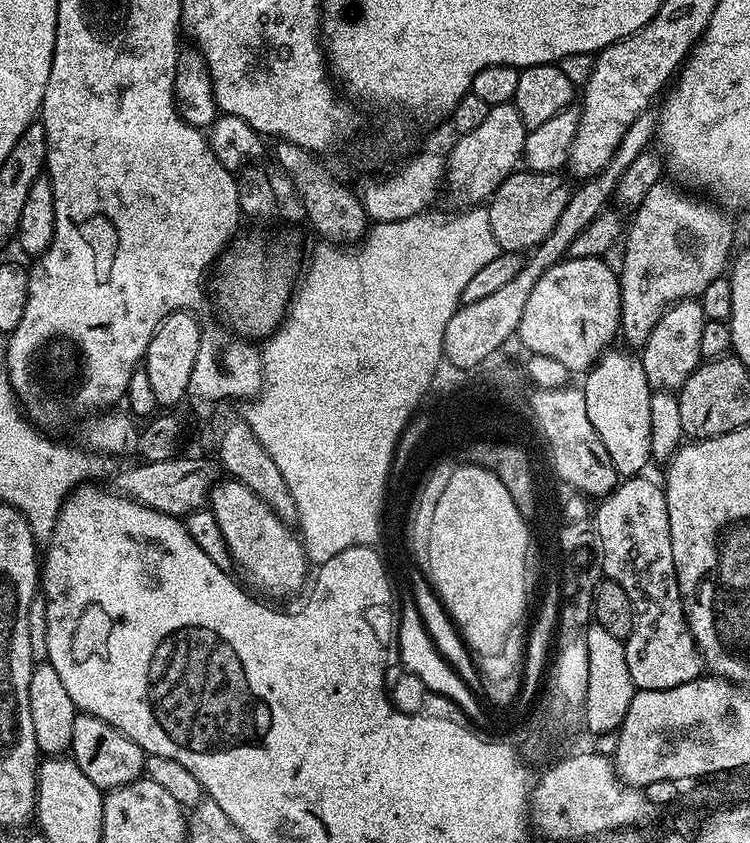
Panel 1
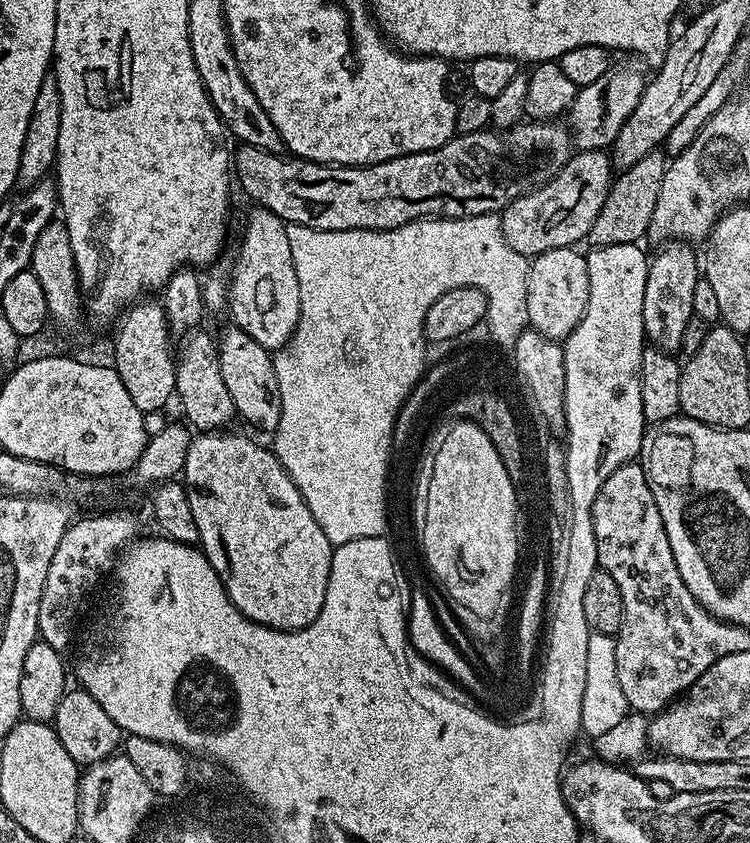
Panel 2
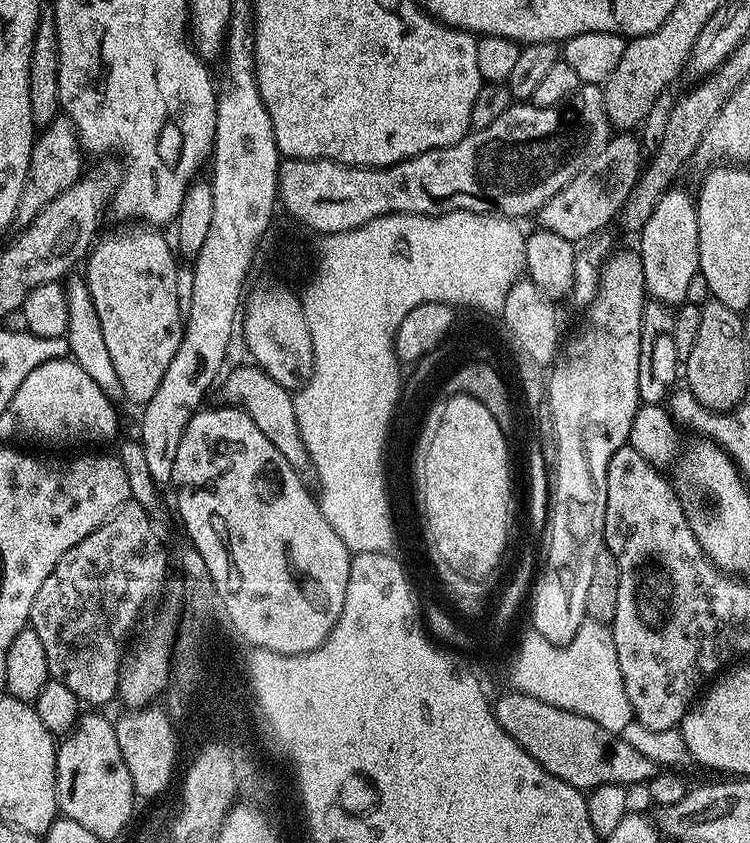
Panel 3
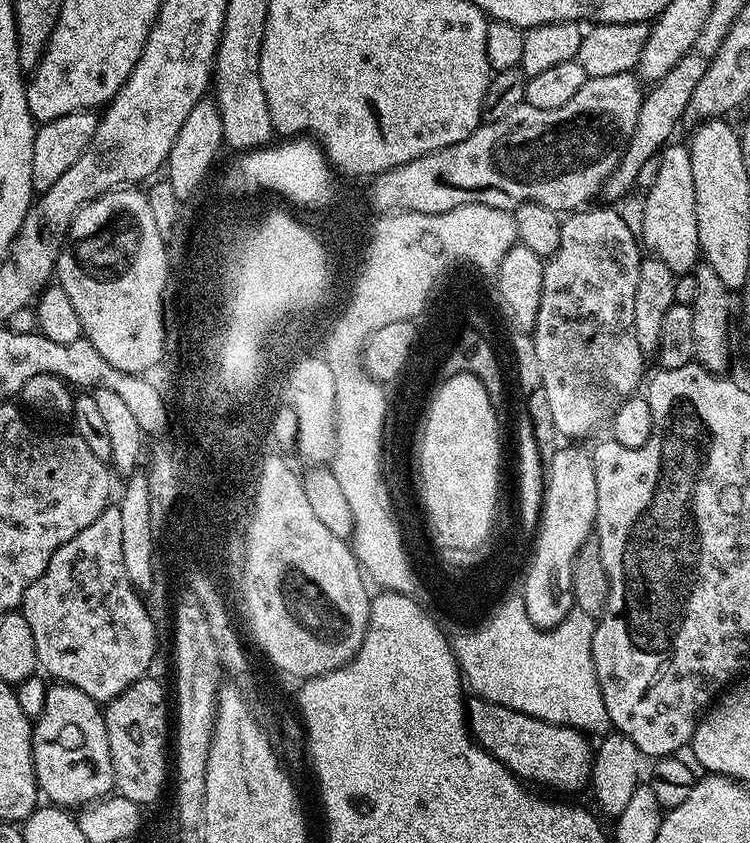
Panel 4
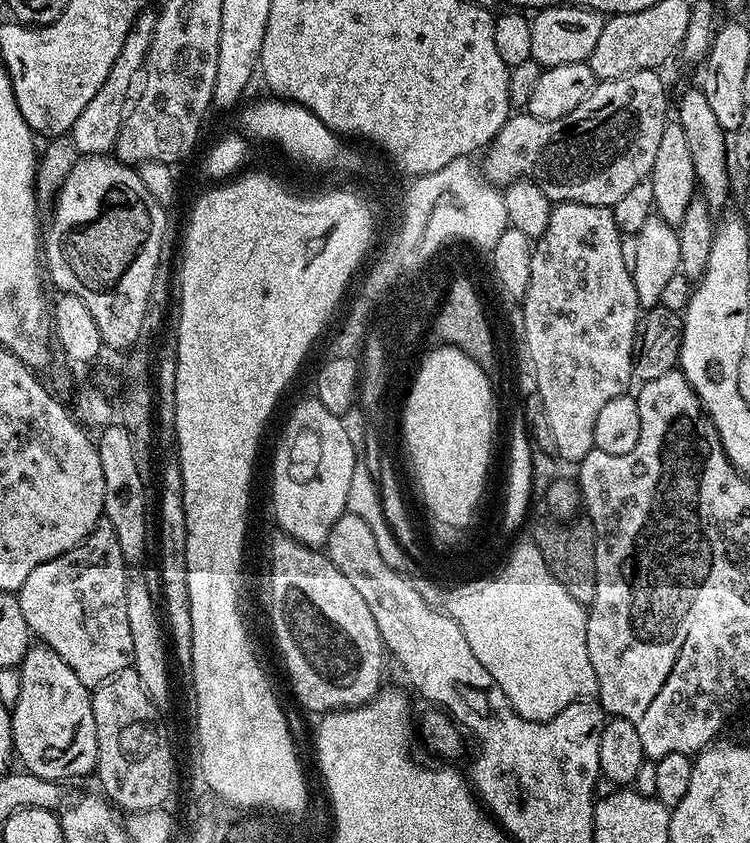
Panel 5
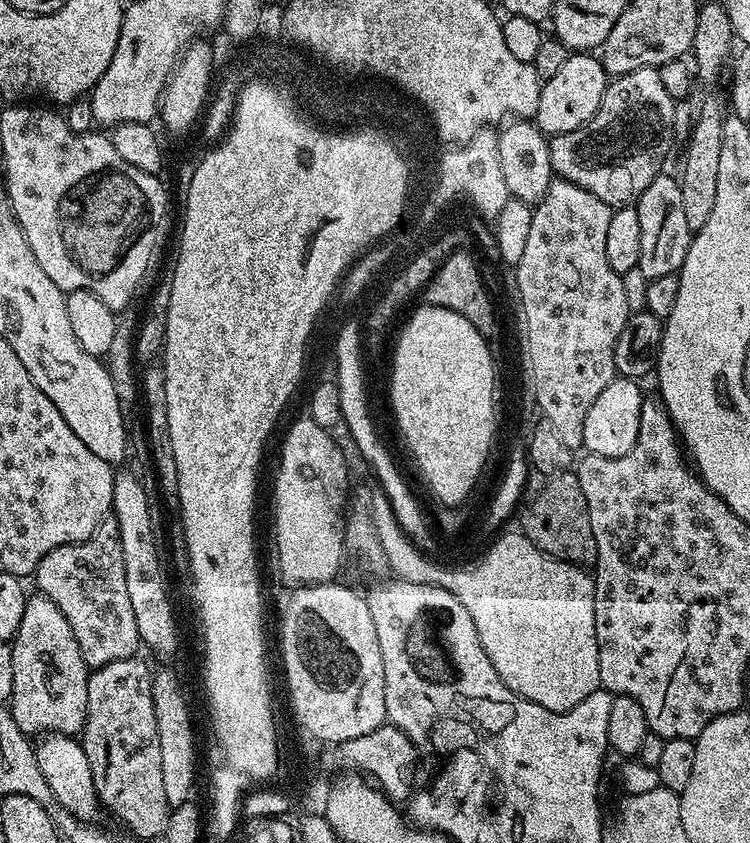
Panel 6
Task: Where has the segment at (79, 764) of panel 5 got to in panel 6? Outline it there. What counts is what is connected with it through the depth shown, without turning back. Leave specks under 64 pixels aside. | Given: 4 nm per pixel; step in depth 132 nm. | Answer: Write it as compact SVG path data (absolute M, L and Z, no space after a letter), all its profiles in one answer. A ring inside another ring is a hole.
M39 594L28 596L22 614L22 622L16 635L10 641L13 656L14 680L10 699L10 711L18 730L22 730L29 738L40 738L45 734L75 737L83 733L86 722L86 694L90 669L82 658L82 650L74 638L74 630L70 630L70 622L66 622L66 614L50 602L50 598Z

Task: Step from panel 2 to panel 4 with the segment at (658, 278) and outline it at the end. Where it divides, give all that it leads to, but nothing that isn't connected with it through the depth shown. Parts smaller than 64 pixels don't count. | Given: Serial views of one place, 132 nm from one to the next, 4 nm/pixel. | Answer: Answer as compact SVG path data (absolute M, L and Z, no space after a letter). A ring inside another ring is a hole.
M672 142L659 153L658 178L647 188L644 200L644 217L638 224L638 236L643 247L657 256L670 270L688 274L701 259L698 242L698 218L694 206L694 170L690 170L690 154L682 143Z

